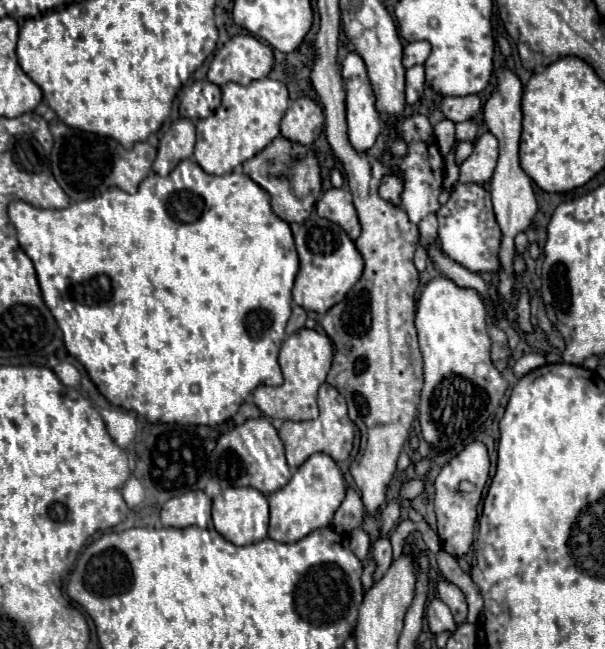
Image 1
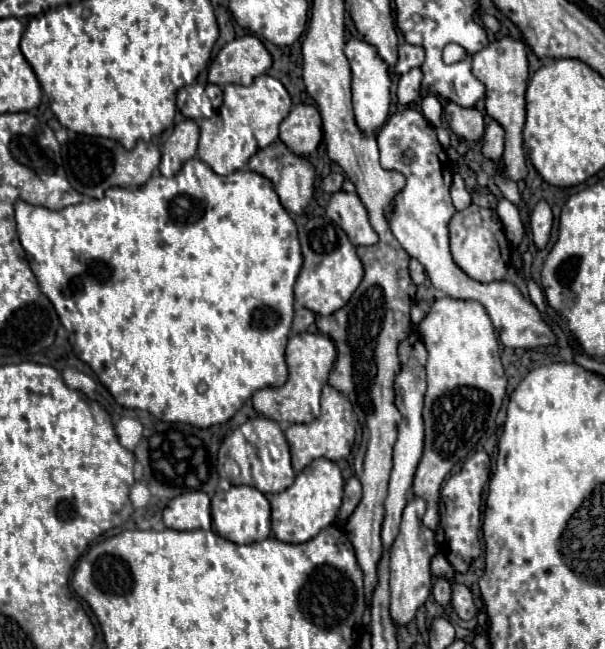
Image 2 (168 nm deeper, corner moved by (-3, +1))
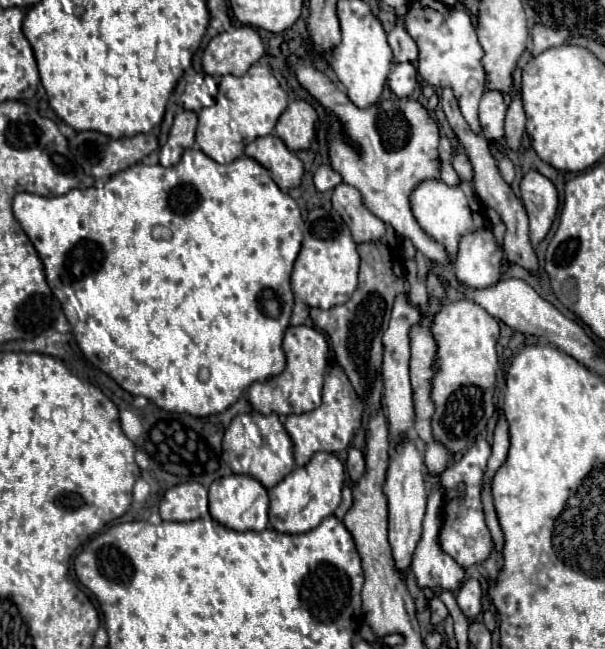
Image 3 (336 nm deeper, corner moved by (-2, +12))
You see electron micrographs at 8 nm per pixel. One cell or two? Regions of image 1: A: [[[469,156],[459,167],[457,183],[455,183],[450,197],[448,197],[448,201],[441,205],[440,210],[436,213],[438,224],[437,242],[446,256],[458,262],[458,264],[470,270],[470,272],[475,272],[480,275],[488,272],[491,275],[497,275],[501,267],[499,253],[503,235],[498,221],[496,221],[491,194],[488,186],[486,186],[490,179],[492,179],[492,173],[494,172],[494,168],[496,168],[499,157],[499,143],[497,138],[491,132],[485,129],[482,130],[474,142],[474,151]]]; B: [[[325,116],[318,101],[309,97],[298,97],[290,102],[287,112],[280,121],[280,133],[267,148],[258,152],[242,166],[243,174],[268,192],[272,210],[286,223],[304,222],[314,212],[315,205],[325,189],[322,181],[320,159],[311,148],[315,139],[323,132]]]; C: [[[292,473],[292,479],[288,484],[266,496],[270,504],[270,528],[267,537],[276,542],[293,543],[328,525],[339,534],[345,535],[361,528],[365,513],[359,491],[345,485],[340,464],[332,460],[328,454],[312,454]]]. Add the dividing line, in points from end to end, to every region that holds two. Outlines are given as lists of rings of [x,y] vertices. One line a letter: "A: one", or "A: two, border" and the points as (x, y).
A: two, border (457, 183), (467, 182), (485, 185)
B: two, border (281, 135), (291, 141), (296, 141), (310, 147)
C: two, border (347, 487), (342, 501), (335, 509), (330, 521), (331, 524)

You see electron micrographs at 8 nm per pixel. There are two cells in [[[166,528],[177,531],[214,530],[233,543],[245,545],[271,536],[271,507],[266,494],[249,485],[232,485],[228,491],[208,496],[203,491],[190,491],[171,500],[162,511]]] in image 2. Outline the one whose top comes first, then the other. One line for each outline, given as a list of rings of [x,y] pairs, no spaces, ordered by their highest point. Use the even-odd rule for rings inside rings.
[[[232,485],[228,491],[211,496],[212,530],[233,543],[245,545],[263,541],[271,536],[271,507],[266,494],[249,485]]]
[[[190,491],[171,500],[162,511],[166,528],[177,531],[212,529],[211,497],[203,491]]]

